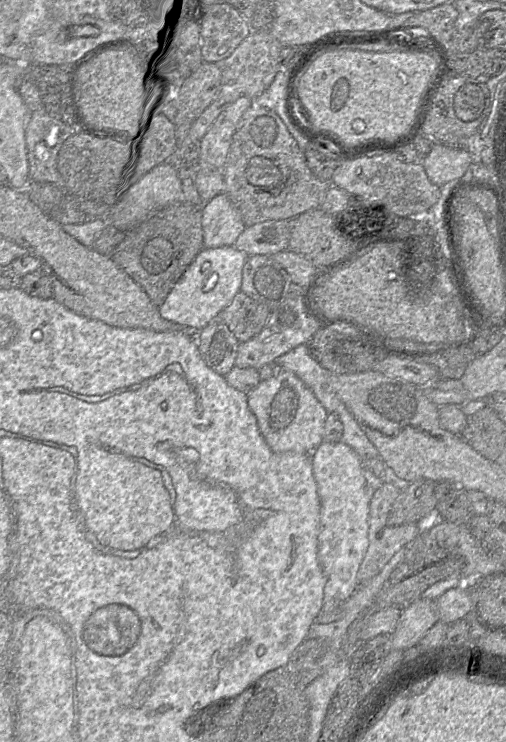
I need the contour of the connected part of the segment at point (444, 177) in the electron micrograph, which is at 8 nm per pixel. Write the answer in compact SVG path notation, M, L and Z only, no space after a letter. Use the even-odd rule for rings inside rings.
M435 143L421 162L429 180L441 187L452 180L466 178L472 165L472 156L466 148Z

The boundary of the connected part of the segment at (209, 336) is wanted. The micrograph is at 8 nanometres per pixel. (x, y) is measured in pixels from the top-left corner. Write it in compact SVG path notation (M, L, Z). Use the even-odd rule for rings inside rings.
M212 321L196 333L196 342L205 363L216 373L224 377L234 366L239 341L225 324Z

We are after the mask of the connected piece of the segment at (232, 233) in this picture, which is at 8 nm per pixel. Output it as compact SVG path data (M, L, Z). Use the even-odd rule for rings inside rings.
M220 194L201 207L205 248L234 246L246 229L245 222L226 194Z

